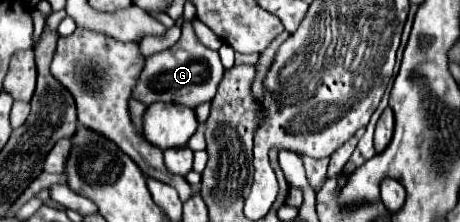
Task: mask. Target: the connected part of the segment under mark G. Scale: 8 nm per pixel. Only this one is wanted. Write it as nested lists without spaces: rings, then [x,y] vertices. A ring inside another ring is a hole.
[[[185,21],[181,27],[181,39],[173,47],[145,59],[145,67],[137,79],[137,85],[133,87],[133,99],[145,105],[165,101],[165,103],[181,103],[185,107],[195,109],[201,103],[213,101],[223,71],[225,69],[221,65],[219,53],[205,47],[197,39],[191,21]]]

